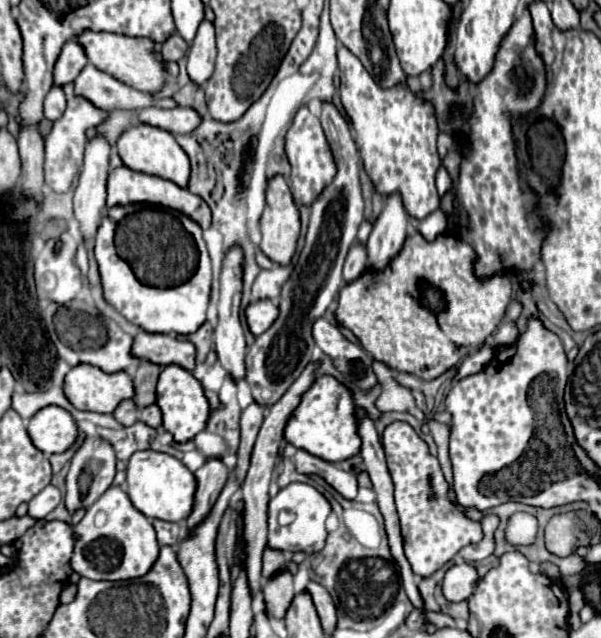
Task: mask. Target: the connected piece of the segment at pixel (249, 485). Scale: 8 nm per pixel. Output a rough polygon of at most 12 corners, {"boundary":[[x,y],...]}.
{"boundary":[[311,362],[267,408],[241,484],[243,570],[261,592],[269,484],[283,426],[315,380]]}

